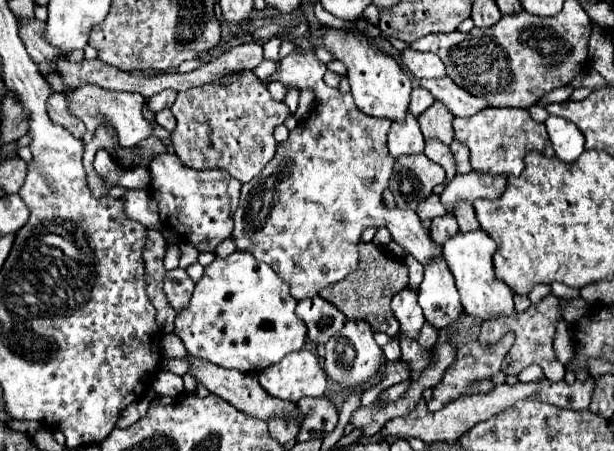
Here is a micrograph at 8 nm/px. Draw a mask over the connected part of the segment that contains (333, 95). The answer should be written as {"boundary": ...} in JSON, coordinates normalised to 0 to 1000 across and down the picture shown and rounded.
{"boundary":[[[513,109],[497,118],[474,118],[458,131],[458,180],[471,193],[503,197],[513,211],[510,246],[497,268],[471,295],[471,308],[451,322],[448,348],[435,370],[406,406],[393,415],[389,463],[383,468],[379,525],[389,557],[406,557],[415,574],[445,592],[445,601],[474,632],[474,654],[490,667],[513,659],[526,636],[562,619],[581,592],[581,539],[594,503],[630,503],[656,552],[663,552],[682,583],[702,574],[702,525],[689,512],[682,481],[666,463],[630,463],[621,432],[630,419],[630,401],[640,375],[640,344],[630,330],[630,295],[637,282],[634,264],[591,255],[591,246],[575,228],[572,206],[555,206],[526,184],[533,149],[516,135]]]}

